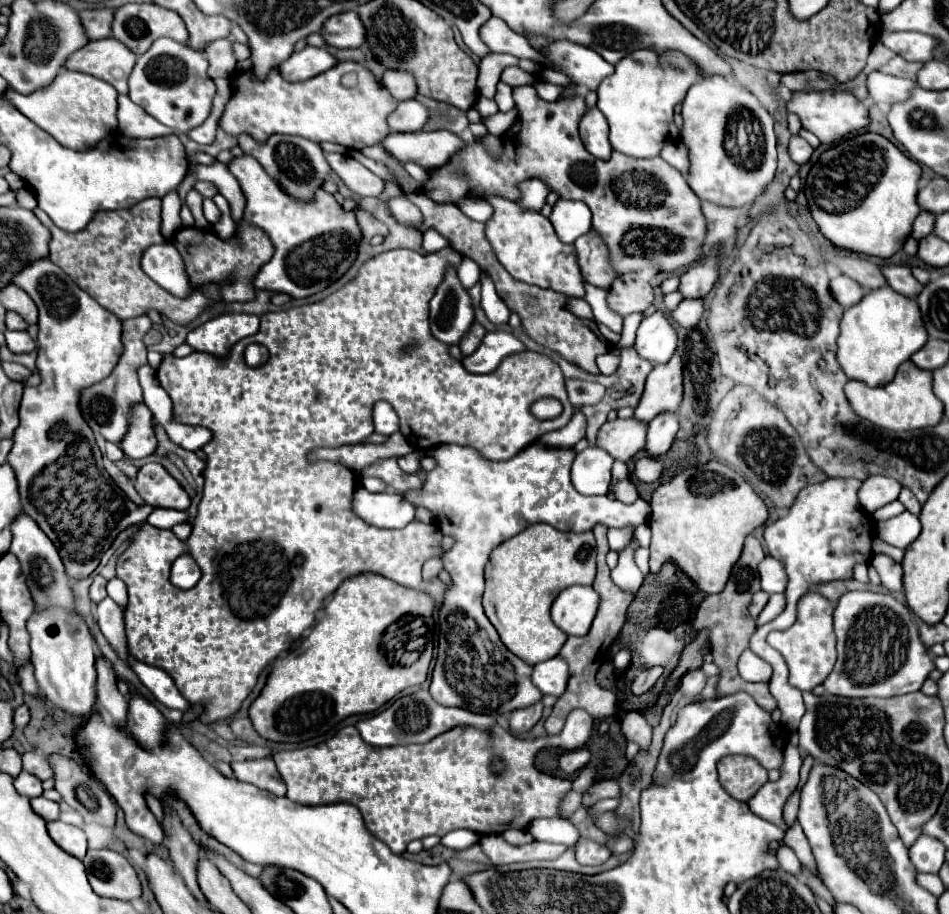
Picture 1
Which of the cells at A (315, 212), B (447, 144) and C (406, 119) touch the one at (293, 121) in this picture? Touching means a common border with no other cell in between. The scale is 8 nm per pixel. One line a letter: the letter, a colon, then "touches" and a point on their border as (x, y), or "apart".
A: apart
B: touches (384, 137)
C: touches (388, 117)

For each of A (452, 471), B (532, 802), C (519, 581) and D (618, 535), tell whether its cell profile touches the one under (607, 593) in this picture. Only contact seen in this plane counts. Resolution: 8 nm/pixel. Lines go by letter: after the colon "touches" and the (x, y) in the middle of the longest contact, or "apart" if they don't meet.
A: touches (600, 523)
B: touches (568, 715)
C: touches (595, 556)
D: touches (607, 539)

